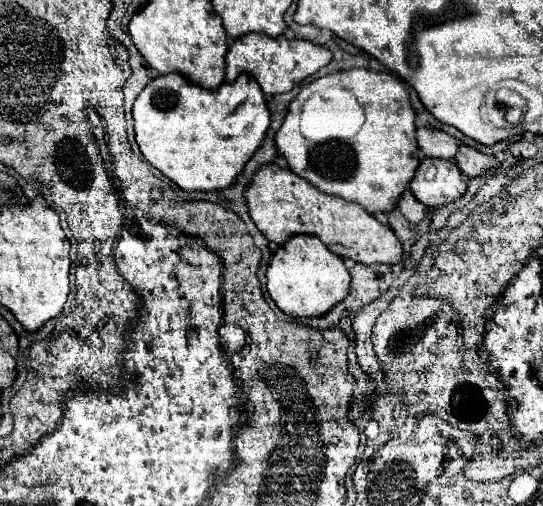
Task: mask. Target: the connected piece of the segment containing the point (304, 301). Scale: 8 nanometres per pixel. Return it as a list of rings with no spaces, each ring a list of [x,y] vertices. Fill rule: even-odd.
[[[295,236],[295,238],[287,240],[285,246],[279,246],[275,250],[275,254],[267,266],[267,292],[273,298],[273,302],[277,304],[277,308],[291,318],[325,316],[331,308],[335,308],[349,294],[349,290],[351,290],[351,276],[343,264],[343,260],[339,260],[339,256],[329,252],[321,240],[315,240],[315,236]]]

